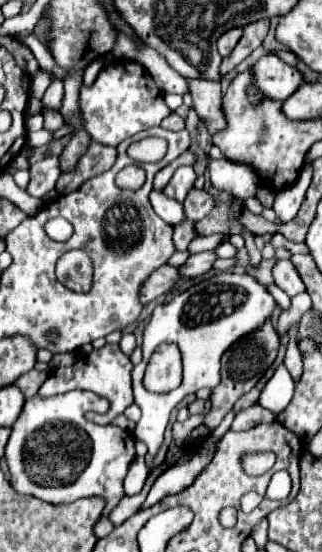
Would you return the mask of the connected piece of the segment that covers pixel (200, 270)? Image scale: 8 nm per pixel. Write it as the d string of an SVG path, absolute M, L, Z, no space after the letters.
M205 251L205 253L197 253L197 255L191 255L181 267L181 277L183 279L193 279L193 277L199 277L199 275L205 275L213 269L213 261L215 261L215 253L213 251Z

